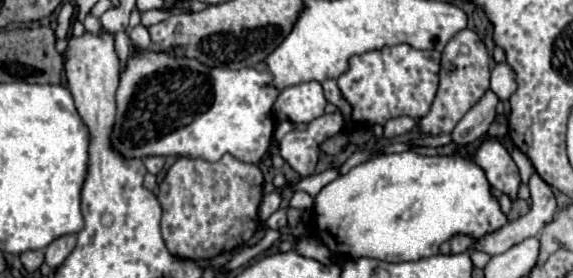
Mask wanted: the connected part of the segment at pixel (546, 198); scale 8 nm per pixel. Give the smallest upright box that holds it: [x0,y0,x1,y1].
[475,174,557,256]

